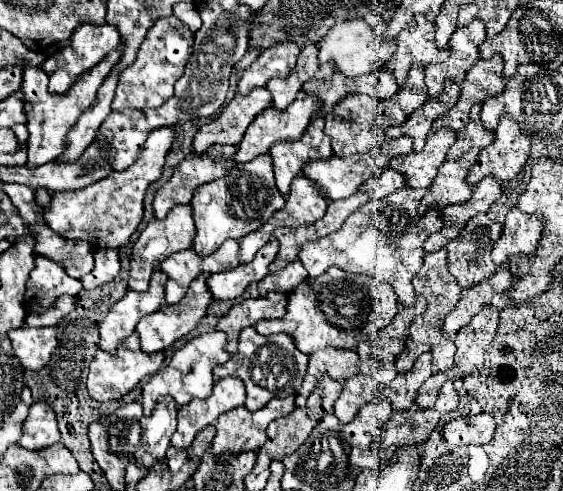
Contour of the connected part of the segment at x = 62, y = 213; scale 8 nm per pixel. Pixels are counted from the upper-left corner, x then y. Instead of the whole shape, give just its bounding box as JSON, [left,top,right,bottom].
[44,127,174,249]

